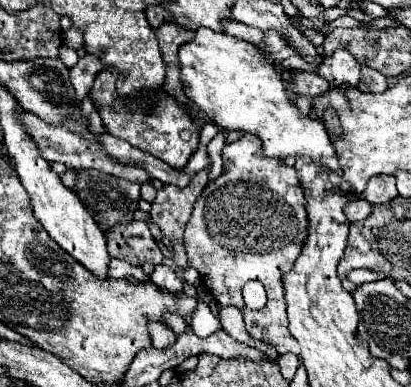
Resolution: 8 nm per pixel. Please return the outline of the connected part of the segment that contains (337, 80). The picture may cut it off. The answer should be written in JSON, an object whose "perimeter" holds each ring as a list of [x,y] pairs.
{"perimeter":[[[334,50],[330,56],[324,58],[322,66],[316,72],[334,88],[356,86],[360,80],[360,64],[348,50]]]}

